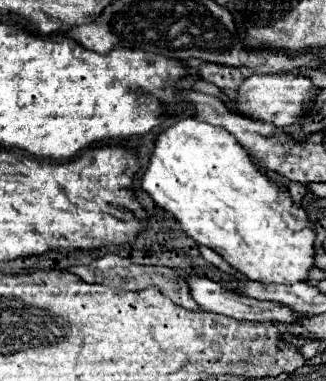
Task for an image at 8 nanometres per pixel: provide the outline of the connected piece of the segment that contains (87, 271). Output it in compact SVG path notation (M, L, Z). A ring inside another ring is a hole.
M106 254L106 256L100 256L96 258L92 264L88 266L70 266L66 268L68 272L80 276L84 282L88 284L104 284L104 286L118 286L118 288L124 288L124 290L142 290L146 286L158 286L162 290L162 294L166 294L172 302L192 310L192 308L198 308L198 304L190 298L190 292L186 290L186 286L182 286L182 282L178 282L178 278L174 278L174 270L172 268L164 268L164 266L138 266L138 264L132 264L128 258L122 258L122 256L116 256L116 254Z

